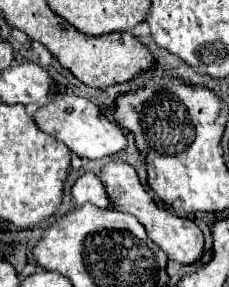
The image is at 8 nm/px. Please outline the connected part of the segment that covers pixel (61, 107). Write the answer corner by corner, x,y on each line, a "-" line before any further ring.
56,95
56,99
48,103
48,107
40,107
34,113
34,121
44,133
50,133
52,137
60,139
78,157
98,159
114,155
126,147
126,133
116,123
108,121
96,103
78,95

